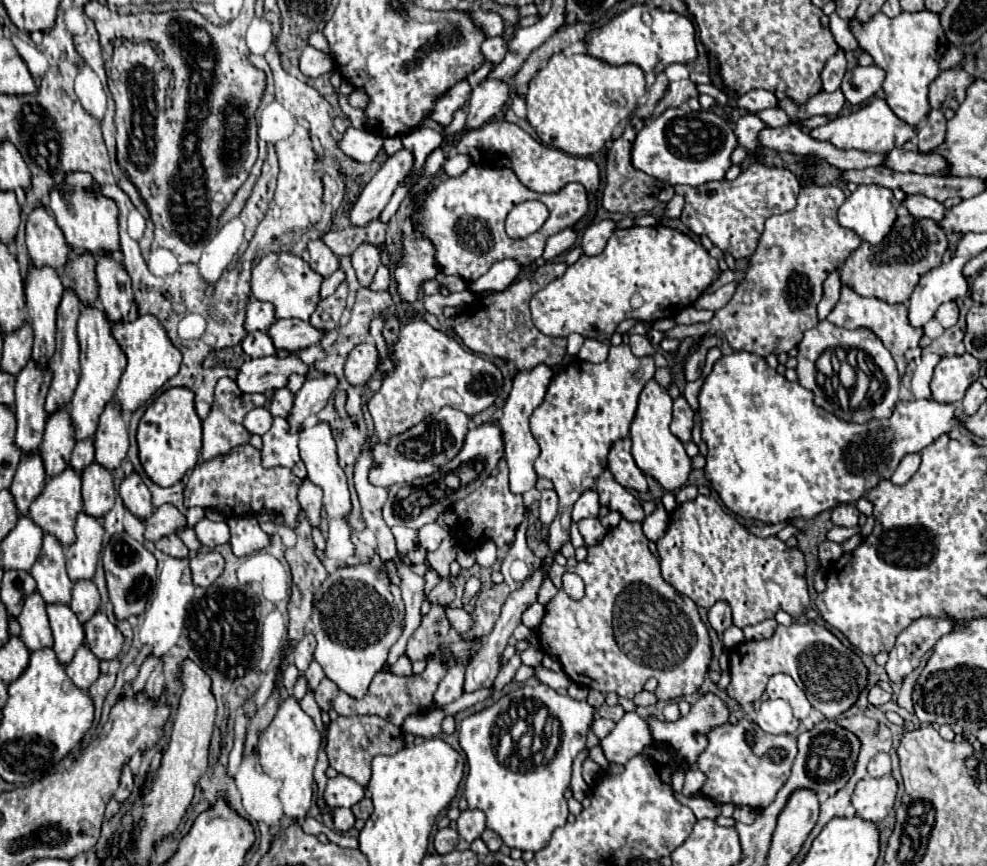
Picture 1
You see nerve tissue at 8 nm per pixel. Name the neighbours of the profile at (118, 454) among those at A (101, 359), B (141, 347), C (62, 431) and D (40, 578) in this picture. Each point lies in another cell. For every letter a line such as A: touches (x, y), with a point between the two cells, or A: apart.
A: touches (100, 417)
B: touches (119, 408)
C: apart
D: apart

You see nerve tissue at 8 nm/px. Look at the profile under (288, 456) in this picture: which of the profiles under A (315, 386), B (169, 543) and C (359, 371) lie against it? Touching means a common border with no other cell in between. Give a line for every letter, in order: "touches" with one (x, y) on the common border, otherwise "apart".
A: touches (289, 427)
B: apart
C: apart

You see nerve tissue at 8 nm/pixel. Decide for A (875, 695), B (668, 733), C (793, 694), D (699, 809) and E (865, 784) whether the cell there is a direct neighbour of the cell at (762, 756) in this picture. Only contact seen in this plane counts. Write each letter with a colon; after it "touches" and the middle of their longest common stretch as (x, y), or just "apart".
A: apart
B: touches (707, 741)
C: apart
D: touches (710, 798)
E: apart

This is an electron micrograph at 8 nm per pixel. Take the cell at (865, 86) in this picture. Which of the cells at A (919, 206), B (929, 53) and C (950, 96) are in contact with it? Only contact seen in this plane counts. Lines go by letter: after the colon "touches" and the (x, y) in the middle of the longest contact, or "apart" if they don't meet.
A: apart
B: touches (885, 73)
C: apart

